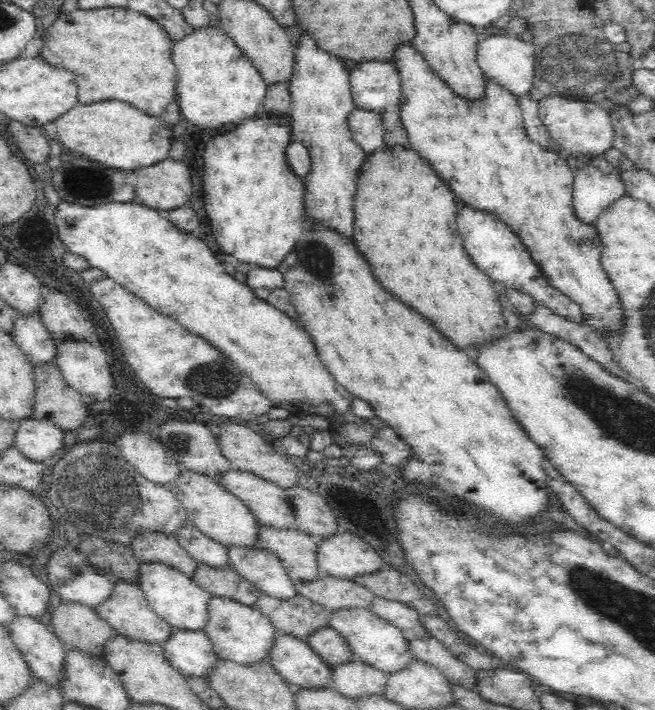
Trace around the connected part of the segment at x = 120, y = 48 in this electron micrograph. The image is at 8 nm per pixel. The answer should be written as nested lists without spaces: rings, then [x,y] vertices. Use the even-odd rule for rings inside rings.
[[[113,7],[112,9],[76,9],[62,13],[48,27],[39,54],[48,64],[62,66],[76,76],[78,102],[92,104],[102,100],[122,100],[138,110],[160,117],[166,105],[176,96],[176,69],[171,59],[172,42],[164,29],[150,17],[139,12]]]

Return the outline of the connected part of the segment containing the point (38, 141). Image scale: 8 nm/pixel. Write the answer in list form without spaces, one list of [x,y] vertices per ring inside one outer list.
[[[8,121],[16,146],[28,161],[33,164],[46,164],[50,162],[50,142],[42,135],[40,127],[33,127],[24,123]]]

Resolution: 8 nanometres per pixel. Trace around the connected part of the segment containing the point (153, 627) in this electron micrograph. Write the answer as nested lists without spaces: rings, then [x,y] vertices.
[[[115,578],[113,582],[110,596],[95,606],[96,614],[104,619],[115,632],[126,635],[128,638],[162,644],[168,638],[172,627],[150,608],[139,585]]]

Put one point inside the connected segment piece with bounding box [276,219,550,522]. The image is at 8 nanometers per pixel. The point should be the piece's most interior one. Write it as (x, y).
(435, 396)

